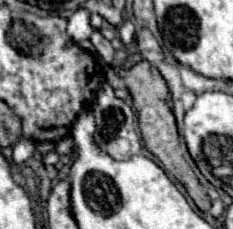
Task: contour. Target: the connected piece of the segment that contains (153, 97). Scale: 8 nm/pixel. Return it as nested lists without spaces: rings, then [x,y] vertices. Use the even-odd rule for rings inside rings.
[[[139,61],[137,65],[133,65],[129,71],[125,71],[123,79],[125,79],[125,85],[127,85],[131,97],[133,97],[133,107],[139,113],[139,127],[141,127],[141,133],[143,133],[145,147],[149,149],[149,153],[153,153],[159,159],[161,167],[167,173],[171,173],[187,189],[187,193],[195,201],[195,205],[203,213],[207,213],[209,207],[211,207],[211,201],[209,201],[207,193],[203,191],[201,183],[197,181],[195,173],[185,163],[183,155],[179,151],[179,133],[177,133],[173,111],[171,111],[171,97],[169,97],[169,89],[167,89],[165,79],[161,77],[161,73],[149,61]]]

